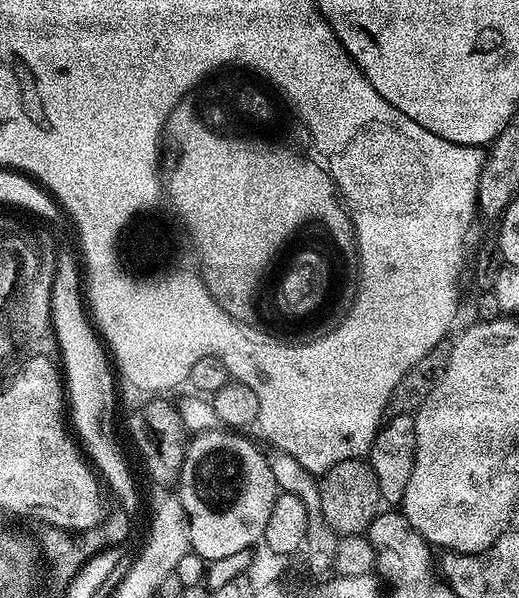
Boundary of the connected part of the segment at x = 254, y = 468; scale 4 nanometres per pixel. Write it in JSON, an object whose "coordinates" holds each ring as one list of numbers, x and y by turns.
{"coordinates":[[236,430,202,432,191,437,184,455,178,493,189,518,191,551,206,562,226,558,226,554,235,554,237,550,259,545,263,541,266,522,270,519,270,510,278,495,269,457,264,457,244,436,247,435]]}

